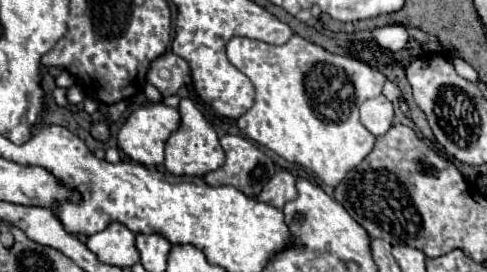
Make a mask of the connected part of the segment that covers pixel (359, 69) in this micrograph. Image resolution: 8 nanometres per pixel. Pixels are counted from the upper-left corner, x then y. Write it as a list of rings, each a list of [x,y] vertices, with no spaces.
[[[292,34],[292,38],[282,46],[272,46],[252,38],[232,38],[226,46],[226,52],[228,60],[240,72],[244,72],[256,88],[254,106],[236,120],[238,128],[246,136],[274,150],[288,162],[296,162],[312,170],[328,186],[336,186],[354,166],[358,166],[370,154],[376,136],[362,126],[358,118],[358,106],[366,98],[374,98],[382,92],[386,78],[380,70],[370,68],[362,60],[332,54],[298,34]]]

